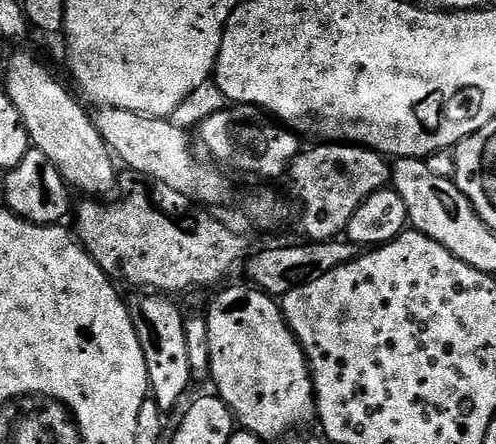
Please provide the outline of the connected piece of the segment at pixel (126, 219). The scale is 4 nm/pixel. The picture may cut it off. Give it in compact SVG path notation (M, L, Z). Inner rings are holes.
M159 185L160 200L168 204L176 224L163 212L156 208L156 204L144 192L132 192L125 200L116 200L113 204L104 204L100 198L84 198L81 204L74 208L74 220L76 216L76 228L74 235L77 241L88 251L90 258L98 262L98 266L113 281L125 280L133 284L136 290L151 290L153 293L175 294L174 292L188 292L191 288L208 288L216 284L227 272L236 268L236 263L247 257L248 244L232 228L227 228L222 221L207 207L197 206L188 197L170 190L170 186Z

